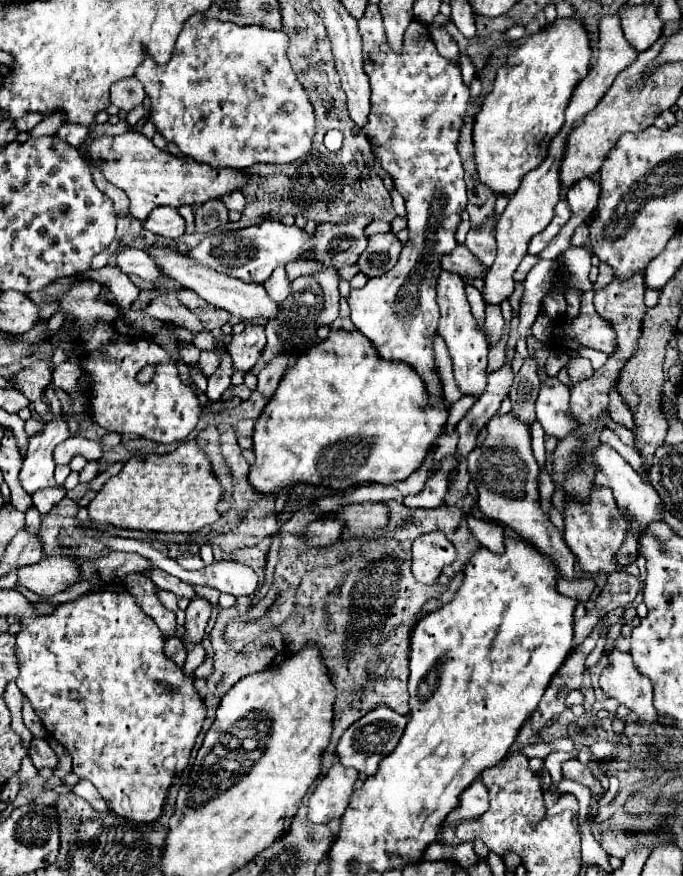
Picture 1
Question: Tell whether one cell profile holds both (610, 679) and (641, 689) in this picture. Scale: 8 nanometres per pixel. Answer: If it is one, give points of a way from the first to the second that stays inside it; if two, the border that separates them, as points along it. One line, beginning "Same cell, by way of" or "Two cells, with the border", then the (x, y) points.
Same cell, by way of (626, 684)

